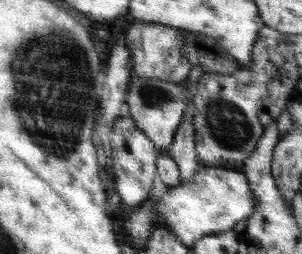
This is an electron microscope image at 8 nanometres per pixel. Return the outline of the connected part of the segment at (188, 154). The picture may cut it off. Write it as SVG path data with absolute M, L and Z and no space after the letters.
M184 116L179 132L176 132L175 142L168 150L179 165L182 182L184 183L192 179L196 170L201 167L195 146L195 126Z

